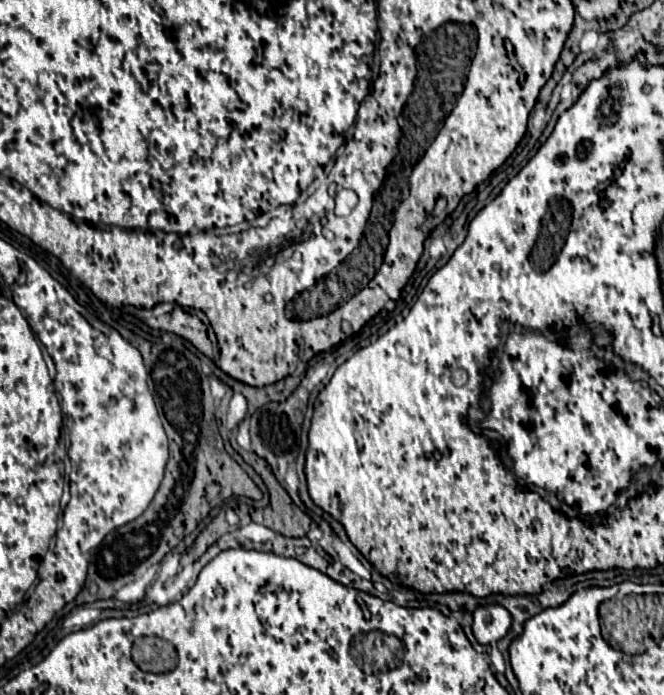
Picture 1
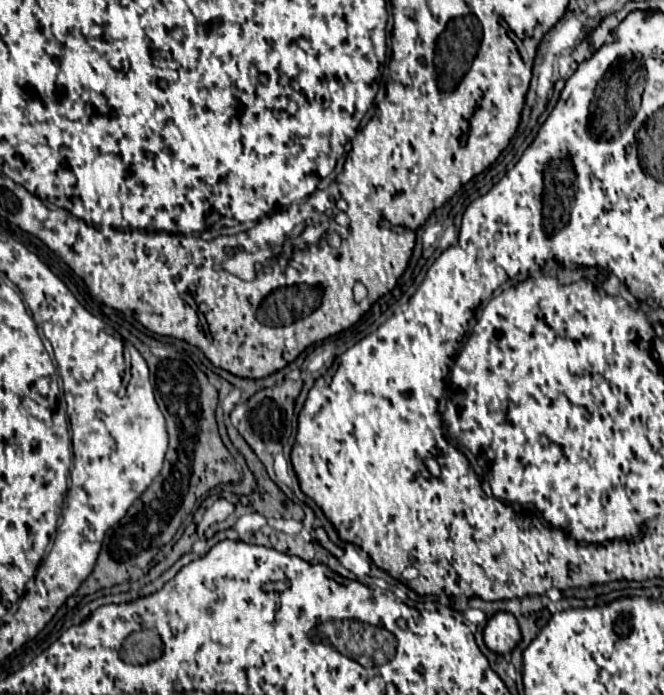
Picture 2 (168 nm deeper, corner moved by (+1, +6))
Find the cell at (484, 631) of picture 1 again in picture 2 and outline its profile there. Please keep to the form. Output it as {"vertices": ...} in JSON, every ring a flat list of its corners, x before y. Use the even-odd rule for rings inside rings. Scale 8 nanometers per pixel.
{"vertices":[[496,612,484,628,484,644,498,654,508,654,520,642,518,622,510,612]]}

